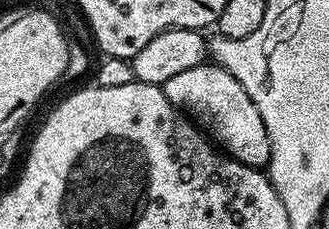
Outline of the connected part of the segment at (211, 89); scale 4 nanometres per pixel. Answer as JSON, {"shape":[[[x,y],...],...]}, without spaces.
{"shape":[[[205,61],[194,65],[194,69],[174,73],[174,77],[162,86],[164,96],[176,106],[177,111],[187,115],[197,127],[207,132],[232,158],[247,167],[267,168],[270,137],[266,133],[266,125],[258,109],[254,109],[254,101],[250,101],[246,89],[242,89],[228,70],[215,62]]]}

